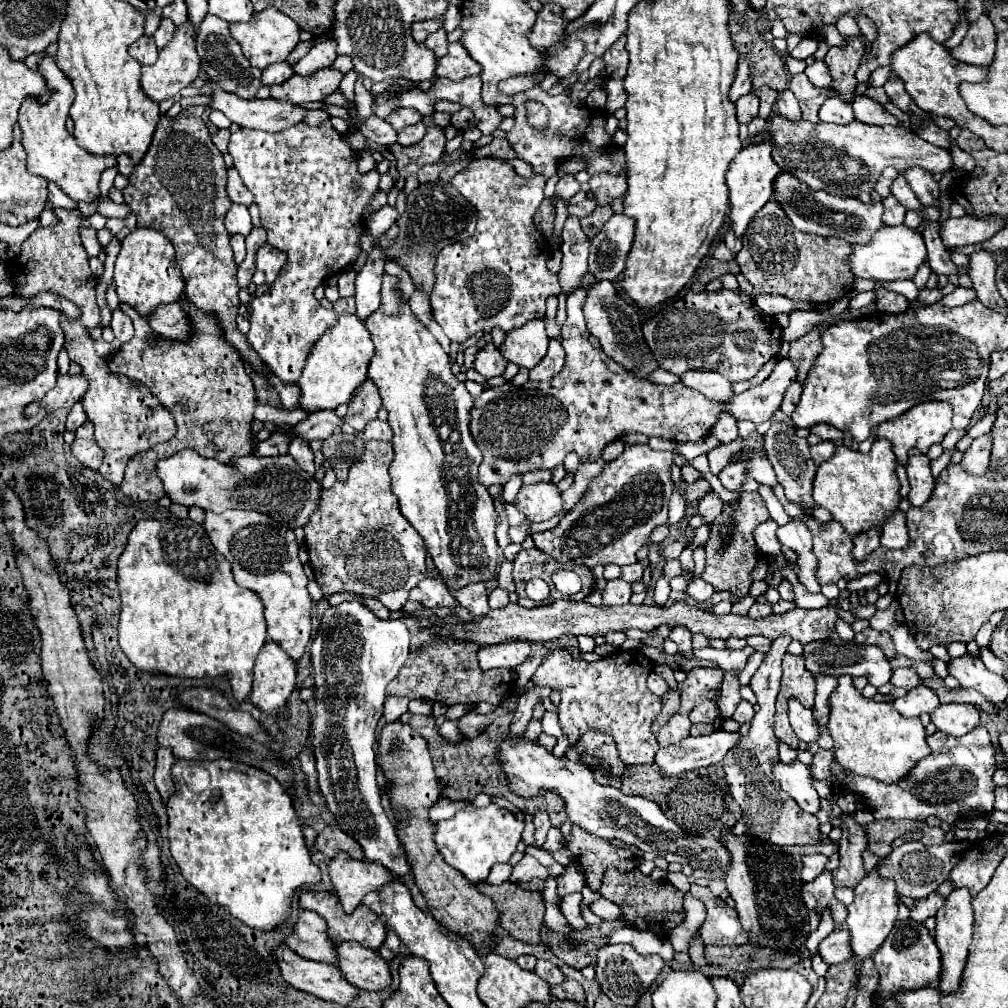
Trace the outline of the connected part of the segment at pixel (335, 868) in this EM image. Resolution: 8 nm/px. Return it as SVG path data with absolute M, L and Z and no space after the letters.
M344 853L336 855L328 863L328 875L346 913L354 911L366 893L376 891L394 879L380 863L352 859Z

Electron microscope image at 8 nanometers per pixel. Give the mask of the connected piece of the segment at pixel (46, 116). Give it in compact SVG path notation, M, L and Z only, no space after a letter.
M42 53L42 59L38 61L38 71L44 75L46 87L48 87L48 99L46 103L40 103L38 99L26 99L20 107L18 125L22 129L22 145L28 153L28 171L32 175L40 175L48 181L54 181L64 193L68 193L76 203L78 201L96 201L98 199L98 181L100 173L108 167L116 165L114 155L88 155L88 151L80 149L74 135L66 131L66 117L68 109L74 101L74 89L70 79L56 67L56 59Z

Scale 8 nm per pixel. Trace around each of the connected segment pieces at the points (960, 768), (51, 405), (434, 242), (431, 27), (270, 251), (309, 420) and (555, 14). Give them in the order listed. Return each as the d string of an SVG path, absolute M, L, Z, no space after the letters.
M976 727L974 731L952 737L936 731L926 737L928 747L932 749L928 757L924 757L916 767L908 773L908 779L900 779L900 783L880 783L870 777L852 775L846 781L840 781L838 775L830 771L834 761L834 753L830 749L820 749L814 753L810 763L810 773L818 781L826 781L834 791L850 791L860 797L872 811L874 819L918 819L924 821L930 815L936 815L944 823L956 823L962 819L972 819L978 815L986 815L994 809L994 783L992 775L996 771L996 751L990 743L990 735L984 727Z
M60 375L56 381L56 387L50 389L44 399L40 399L40 403L30 403L24 409L24 415L38 415L40 411L46 411L48 415L58 411L58 409L70 409L76 401L80 401L80 397L84 395L88 383L82 375Z
M432 181L432 183L422 183L418 189L414 189L408 195L406 203L406 213L398 217L398 239L390 249L384 249L386 257L392 259L396 257L400 265L412 275L412 281L418 289L424 289L426 293L432 291L434 285L434 259L440 249L446 245L452 245L456 241L468 239L474 229L476 229L476 209L456 187L452 187L450 181Z
M430 19L430 21L418 21L412 25L412 37L416 43L422 43L430 33L434 33L442 25L440 19Z
M264 243L256 253L256 267L266 273L266 283L272 283L276 279L284 263L286 263L286 253L268 243Z
M316 411L316 413L308 415L304 421L300 421L296 425L296 431L302 437L306 437L308 441L310 439L326 439L340 421L342 419L338 419L334 411Z
M544 3L542 9L538 11L534 29L532 29L532 33L528 33L528 41L538 51L560 41L560 29L564 29L564 25L566 25L566 21L560 17L560 11L562 9L554 3Z

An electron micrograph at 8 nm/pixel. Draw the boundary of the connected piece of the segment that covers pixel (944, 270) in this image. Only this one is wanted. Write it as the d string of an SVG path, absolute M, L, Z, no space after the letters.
M924 221L924 241L926 241L926 247L928 247L928 265L932 267L932 271L936 275L956 275L958 277L958 283L960 287L964 289L972 289L972 281L968 277L968 273L960 273L958 267L950 261L950 255L940 239L940 225L934 223L934 221Z

